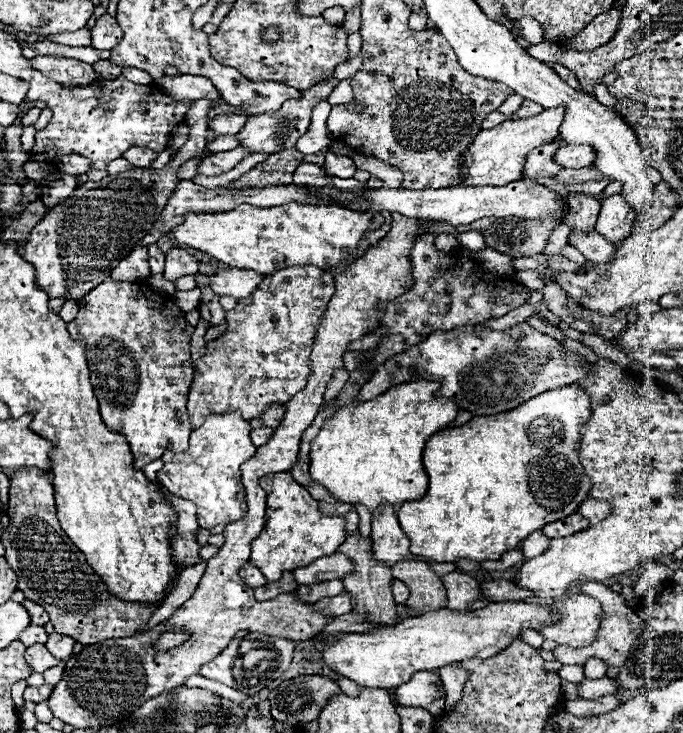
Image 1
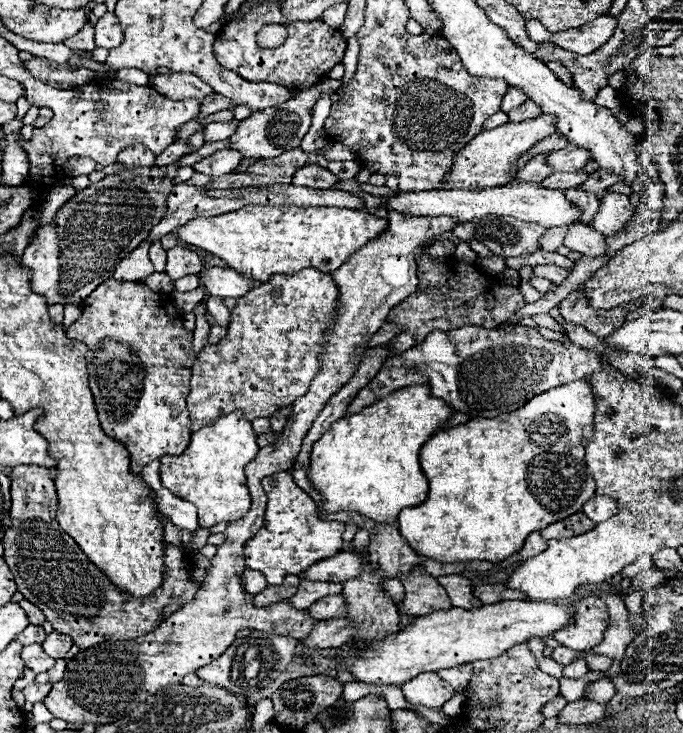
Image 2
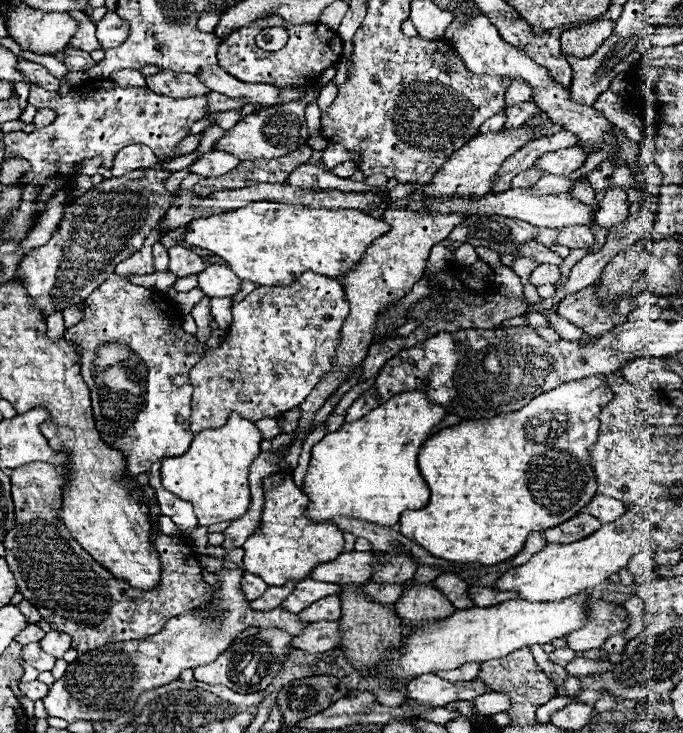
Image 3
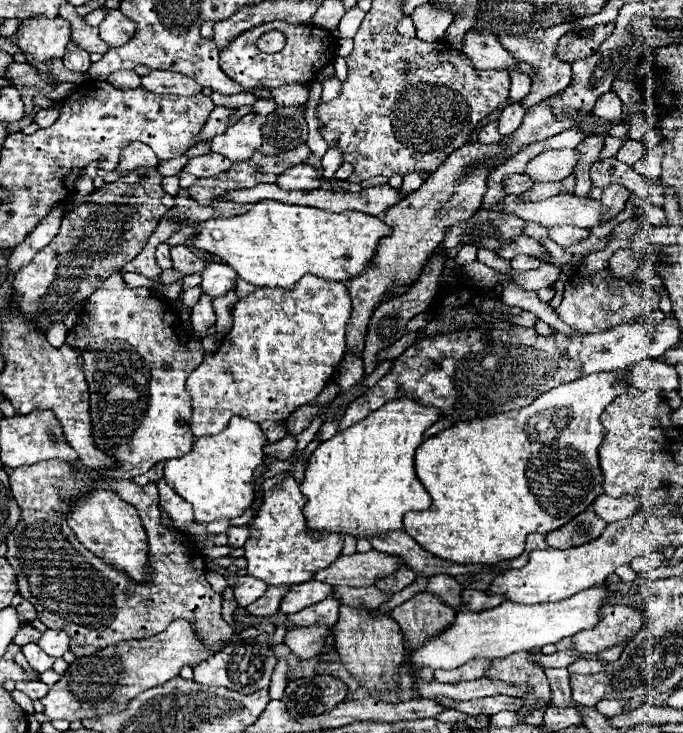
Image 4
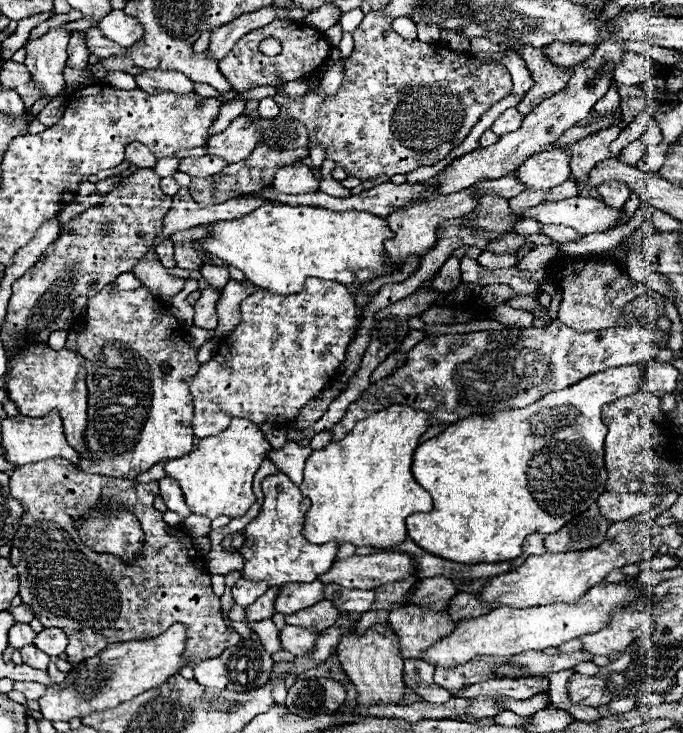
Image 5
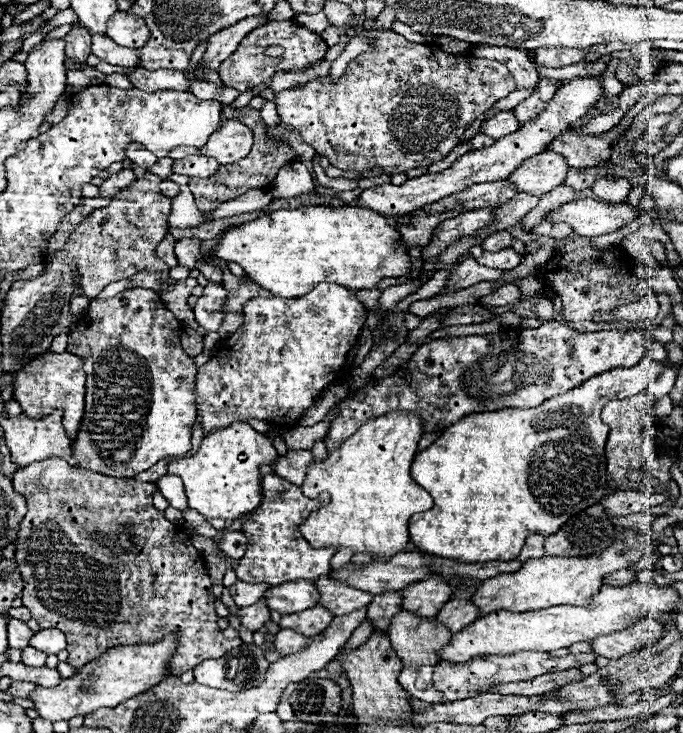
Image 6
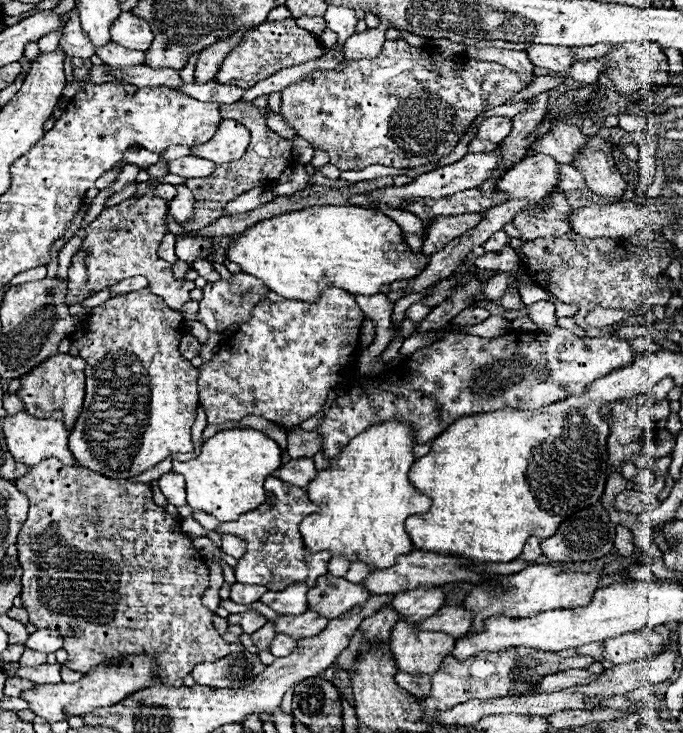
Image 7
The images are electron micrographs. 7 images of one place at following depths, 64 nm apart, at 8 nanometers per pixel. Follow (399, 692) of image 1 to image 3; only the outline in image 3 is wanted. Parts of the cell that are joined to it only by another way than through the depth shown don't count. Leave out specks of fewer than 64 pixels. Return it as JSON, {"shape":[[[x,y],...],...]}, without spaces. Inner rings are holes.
{"shape":[[[422,674],[410,680],[406,686],[406,694],[410,700],[432,708],[446,706],[454,700],[472,700],[486,692],[488,690],[482,682],[472,680],[470,684],[450,684],[446,680],[440,680],[436,674]]]}

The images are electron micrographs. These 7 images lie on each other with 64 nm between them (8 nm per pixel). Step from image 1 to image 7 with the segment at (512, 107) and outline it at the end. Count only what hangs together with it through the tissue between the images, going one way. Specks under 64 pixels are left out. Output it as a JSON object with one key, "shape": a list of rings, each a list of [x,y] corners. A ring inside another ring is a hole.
{"shape":[[[468,46],[466,56],[474,58],[474,60],[482,60],[482,62],[498,62],[498,64],[510,68],[512,72],[516,72],[518,76],[522,76],[528,84],[532,84],[536,78],[534,64],[530,64],[528,52],[524,52],[524,50],[504,50],[504,48],[494,48],[494,46],[486,46],[486,48]]]}

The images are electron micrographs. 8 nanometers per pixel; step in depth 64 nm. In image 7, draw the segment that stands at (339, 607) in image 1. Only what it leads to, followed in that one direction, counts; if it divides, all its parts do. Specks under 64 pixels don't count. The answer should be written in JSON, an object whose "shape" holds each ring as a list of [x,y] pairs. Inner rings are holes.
{"shape":[[[306,610],[304,614],[298,614],[298,616],[280,616],[278,620],[274,620],[278,634],[290,634],[296,640],[316,636],[328,626],[328,622],[330,620],[326,616],[314,610]]]}

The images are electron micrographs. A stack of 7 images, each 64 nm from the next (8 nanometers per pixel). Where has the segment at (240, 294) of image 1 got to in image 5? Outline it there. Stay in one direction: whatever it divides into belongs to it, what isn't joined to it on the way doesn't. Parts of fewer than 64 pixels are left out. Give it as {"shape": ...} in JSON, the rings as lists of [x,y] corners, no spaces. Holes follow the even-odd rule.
{"shape":[[[206,264],[206,266],[202,266],[202,276],[208,286],[218,288],[218,290],[222,290],[230,280],[230,272],[226,266],[208,266]]]}

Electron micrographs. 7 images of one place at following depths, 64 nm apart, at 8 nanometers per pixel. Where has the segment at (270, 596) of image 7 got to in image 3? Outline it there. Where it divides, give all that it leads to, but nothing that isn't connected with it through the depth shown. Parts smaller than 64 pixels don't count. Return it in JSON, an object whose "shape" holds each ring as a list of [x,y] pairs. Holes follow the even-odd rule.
{"shape":[[[302,580],[296,584],[296,590],[292,596],[288,596],[282,606],[290,612],[302,612],[304,608],[308,608],[310,604],[314,604],[320,598],[326,598],[330,594],[340,594],[342,586],[338,584],[326,584],[326,582],[318,582],[318,580]]]}

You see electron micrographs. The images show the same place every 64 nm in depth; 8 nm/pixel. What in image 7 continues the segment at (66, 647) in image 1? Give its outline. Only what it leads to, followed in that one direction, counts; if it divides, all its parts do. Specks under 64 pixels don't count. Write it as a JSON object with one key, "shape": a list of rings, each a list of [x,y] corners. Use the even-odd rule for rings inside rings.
{"shape":[[[36,630],[24,644],[30,650],[38,650],[38,652],[56,652],[64,646],[64,638],[60,636],[58,630]]]}

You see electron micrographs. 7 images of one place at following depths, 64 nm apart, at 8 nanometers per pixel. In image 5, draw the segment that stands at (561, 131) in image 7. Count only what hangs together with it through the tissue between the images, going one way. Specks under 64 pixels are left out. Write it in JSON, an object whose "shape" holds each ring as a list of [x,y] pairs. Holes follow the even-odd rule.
{"shape":[[[618,122],[606,130],[590,135],[590,138],[582,138],[580,142],[566,148],[572,154],[570,168],[572,168],[572,176],[576,178],[578,192],[582,192],[588,186],[586,178],[588,178],[590,168],[594,168],[598,162],[611,157],[609,146],[613,140],[618,138],[618,134],[622,132],[624,126],[626,126],[626,122]]]}

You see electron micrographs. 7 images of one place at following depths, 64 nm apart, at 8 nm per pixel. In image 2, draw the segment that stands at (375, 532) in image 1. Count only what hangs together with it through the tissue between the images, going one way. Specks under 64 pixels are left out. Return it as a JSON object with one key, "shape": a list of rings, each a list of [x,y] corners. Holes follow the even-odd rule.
{"shape":[[[394,522],[376,524],[374,534],[370,536],[368,554],[370,562],[378,564],[378,570],[382,570],[388,578],[396,578],[400,572],[410,572],[424,560],[408,546],[406,538],[400,534]]]}

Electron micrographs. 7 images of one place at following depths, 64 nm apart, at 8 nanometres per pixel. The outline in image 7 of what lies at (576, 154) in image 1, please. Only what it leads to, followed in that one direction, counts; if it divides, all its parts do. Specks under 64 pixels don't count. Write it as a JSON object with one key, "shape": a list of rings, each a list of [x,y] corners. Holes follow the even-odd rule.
{"shape":[[[532,154],[514,164],[496,184],[514,198],[528,198],[528,200],[542,200],[548,196],[558,184],[560,164],[546,154]]]}

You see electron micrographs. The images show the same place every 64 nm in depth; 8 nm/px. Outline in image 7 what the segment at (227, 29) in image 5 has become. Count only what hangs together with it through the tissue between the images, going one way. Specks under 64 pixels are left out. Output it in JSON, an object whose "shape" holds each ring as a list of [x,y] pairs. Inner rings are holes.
{"shape":[[[250,28],[236,30],[228,38],[222,38],[222,40],[214,42],[212,46],[208,46],[208,48],[204,48],[200,52],[200,58],[198,58],[198,64],[196,64],[196,74],[194,74],[198,84],[204,84],[204,82],[208,82],[208,80],[212,80],[216,76],[216,72],[222,66],[222,60],[226,58],[226,54],[236,48],[236,44],[242,40],[242,36],[248,30]]]}

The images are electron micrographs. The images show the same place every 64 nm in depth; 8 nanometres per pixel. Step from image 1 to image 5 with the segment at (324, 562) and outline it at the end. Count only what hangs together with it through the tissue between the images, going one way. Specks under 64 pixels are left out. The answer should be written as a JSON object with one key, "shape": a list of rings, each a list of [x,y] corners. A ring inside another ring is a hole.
{"shape":[[[376,552],[368,556],[350,556],[336,560],[332,568],[318,576],[324,584],[340,584],[346,588],[374,590],[386,582],[394,582],[416,574],[416,564],[412,556],[400,552]]]}

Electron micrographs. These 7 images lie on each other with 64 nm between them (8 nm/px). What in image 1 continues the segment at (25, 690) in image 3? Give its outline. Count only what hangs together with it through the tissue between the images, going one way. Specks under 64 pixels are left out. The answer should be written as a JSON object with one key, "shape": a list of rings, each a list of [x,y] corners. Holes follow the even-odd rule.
{"shape":[[[44,684],[44,686],[40,686],[40,688],[26,688],[26,692],[24,692],[24,700],[26,700],[26,702],[34,702],[34,704],[44,702],[44,700],[50,698],[52,690],[54,690],[52,684]]]}

